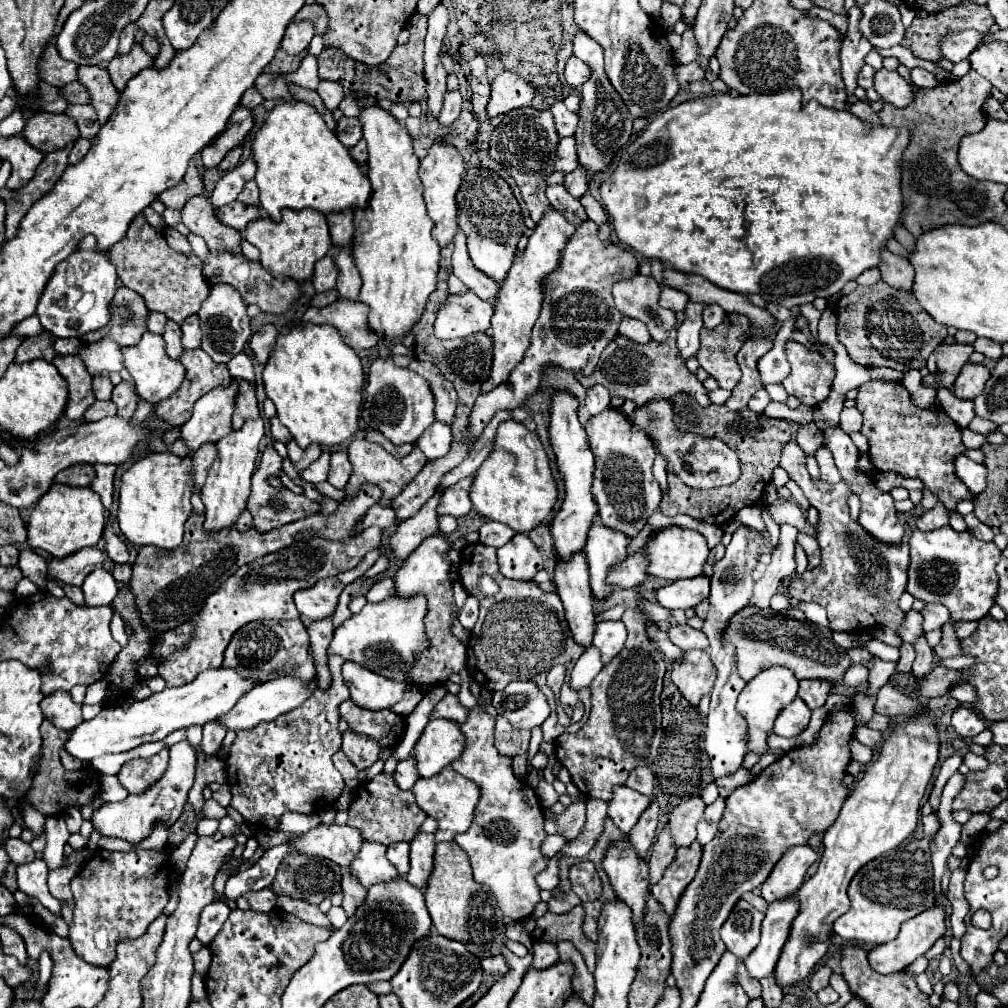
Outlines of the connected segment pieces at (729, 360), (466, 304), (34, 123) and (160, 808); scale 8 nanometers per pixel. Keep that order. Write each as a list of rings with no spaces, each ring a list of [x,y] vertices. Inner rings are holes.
[[[727,313],[723,323],[719,327],[713,327],[713,329],[703,329],[701,331],[701,347],[699,347],[699,355],[697,355],[697,361],[699,365],[719,383],[721,389],[731,389],[739,383],[739,377],[741,377],[741,369],[737,365],[737,353],[741,349],[741,345],[751,337],[755,335],[755,329],[751,325],[749,319],[745,319],[745,315],[739,315],[739,313]]]
[[[471,289],[463,295],[449,295],[437,311],[433,333],[437,339],[467,337],[477,331],[487,331],[493,315],[493,305],[479,299]]]
[[[37,113],[27,119],[21,137],[41,153],[51,153],[63,149],[69,141],[75,141],[79,137],[79,129],[75,121],[63,113]]]
[[[185,739],[185,741],[175,743],[169,749],[169,753],[171,753],[171,759],[169,759],[165,775],[159,781],[155,781],[151,787],[147,787],[147,791],[139,795],[129,795],[123,803],[105,803],[99,811],[93,813],[95,829],[99,829],[103,835],[119,837],[119,839],[129,841],[131,845],[137,845],[145,837],[151,835],[157,821],[171,827],[181,817],[183,807],[187,803],[187,793],[193,787],[193,779],[195,779],[197,751]]]

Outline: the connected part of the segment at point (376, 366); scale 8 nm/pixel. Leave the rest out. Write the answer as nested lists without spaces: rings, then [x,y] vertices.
[[[379,357],[371,363],[361,405],[361,421],[365,423],[365,427],[381,431],[393,445],[415,443],[419,435],[435,421],[433,409],[433,393],[429,389],[429,383],[421,375],[397,367],[389,357]]]

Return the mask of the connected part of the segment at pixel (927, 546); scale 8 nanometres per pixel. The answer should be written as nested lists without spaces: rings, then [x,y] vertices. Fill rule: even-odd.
[[[947,525],[935,531],[915,531],[909,539],[909,557],[911,557],[911,567],[909,567],[907,593],[911,593],[915,599],[925,601],[925,603],[947,605],[953,621],[979,621],[993,607],[995,591],[999,591],[995,565],[1001,559],[1001,549],[997,549],[995,543],[979,541],[971,531],[957,533],[955,529]]]

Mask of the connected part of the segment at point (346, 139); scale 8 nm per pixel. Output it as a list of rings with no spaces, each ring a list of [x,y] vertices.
[[[341,117],[337,121],[337,129],[335,129],[337,139],[345,145],[345,147],[355,147],[355,143],[361,139],[361,123],[359,119],[351,119],[351,117]]]

